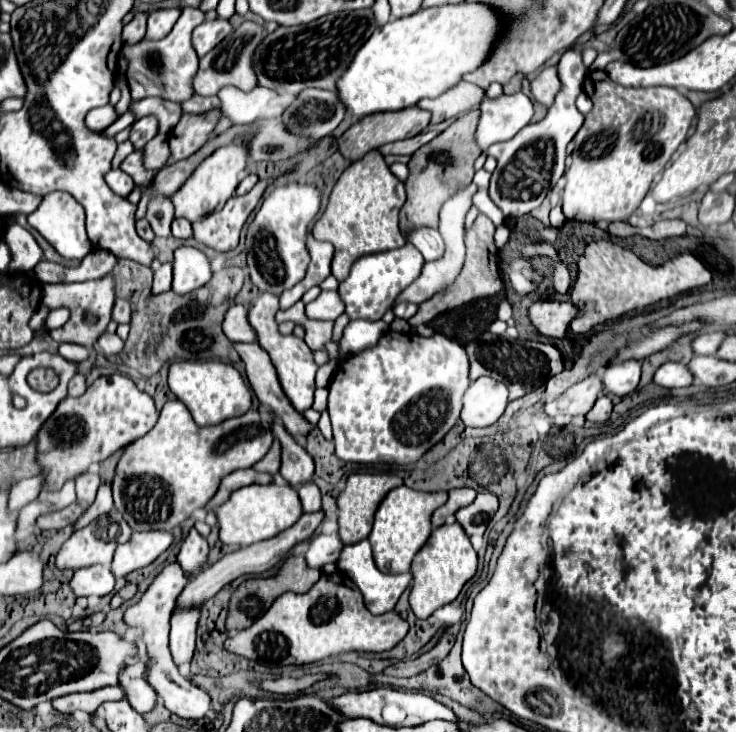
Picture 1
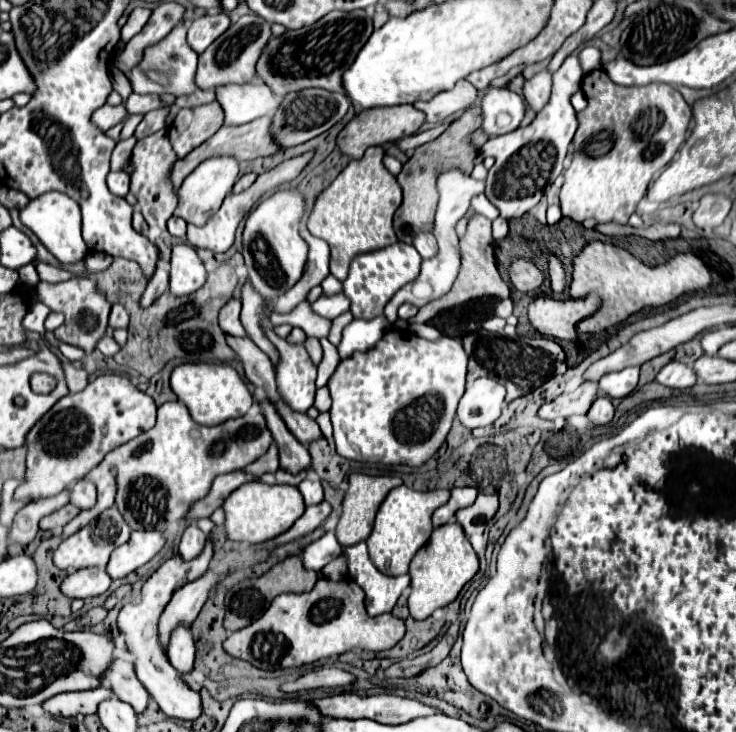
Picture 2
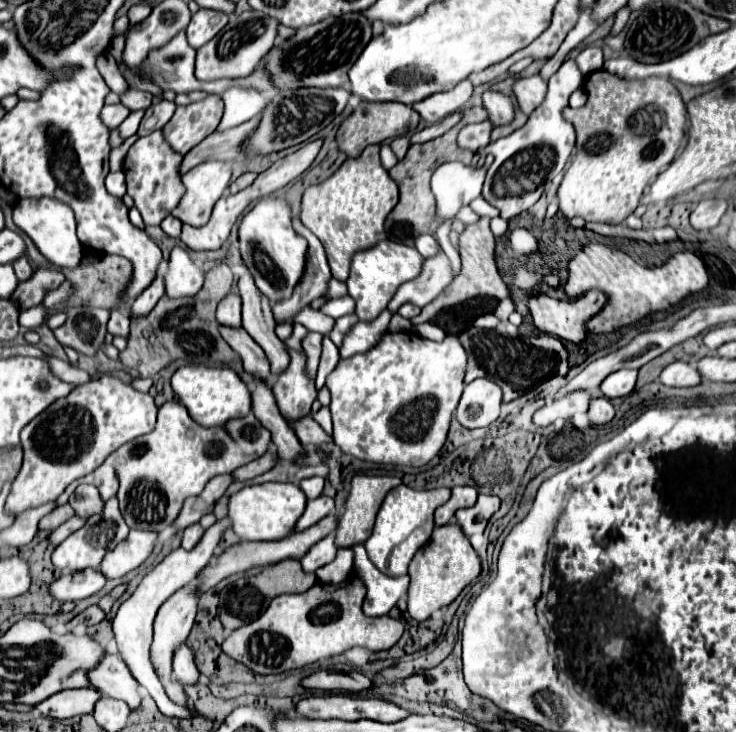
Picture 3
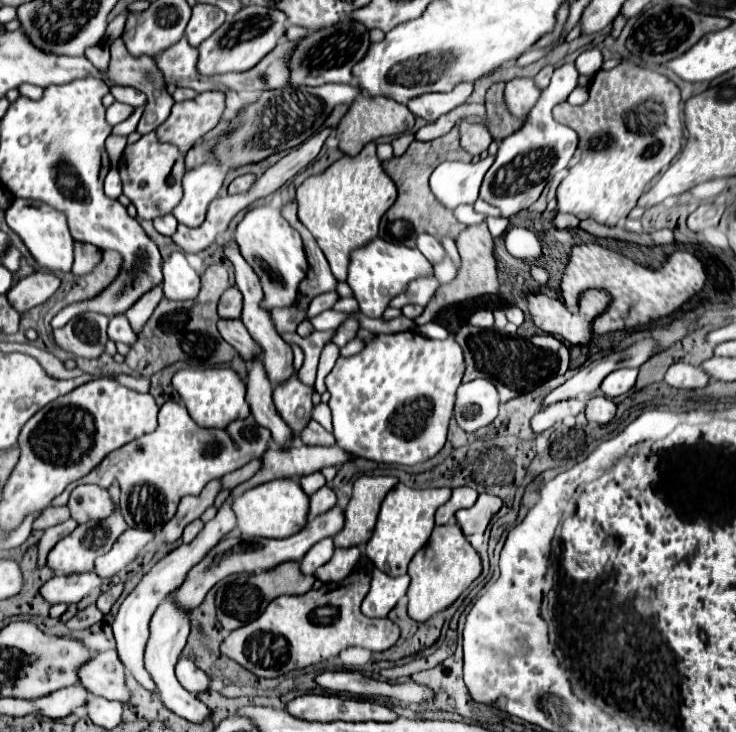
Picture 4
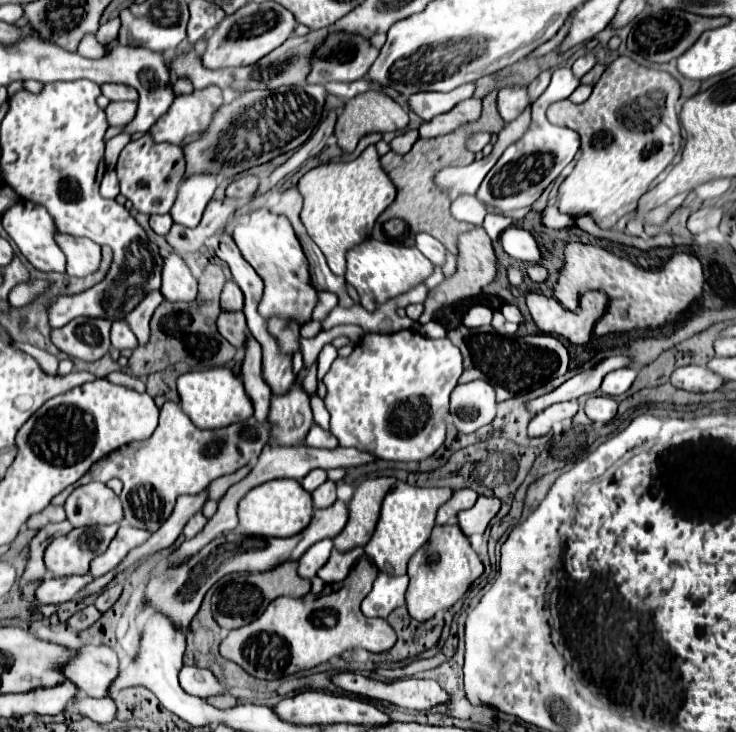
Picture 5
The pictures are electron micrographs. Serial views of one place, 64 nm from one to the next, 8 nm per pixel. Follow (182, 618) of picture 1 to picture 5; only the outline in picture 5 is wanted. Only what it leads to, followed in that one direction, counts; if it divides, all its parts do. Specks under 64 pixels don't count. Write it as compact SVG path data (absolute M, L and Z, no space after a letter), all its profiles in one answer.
M184 664L180 670L180 684L188 694L198 696L198 698L208 698L208 696L226 692L210 670L200 670L198 666Z

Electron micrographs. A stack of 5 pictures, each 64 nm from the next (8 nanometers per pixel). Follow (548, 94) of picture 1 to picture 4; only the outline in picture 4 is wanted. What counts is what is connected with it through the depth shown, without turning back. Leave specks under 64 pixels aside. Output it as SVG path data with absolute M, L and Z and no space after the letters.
M514 78L506 84L506 104L518 118L526 118L532 106L538 102L542 90L532 78Z

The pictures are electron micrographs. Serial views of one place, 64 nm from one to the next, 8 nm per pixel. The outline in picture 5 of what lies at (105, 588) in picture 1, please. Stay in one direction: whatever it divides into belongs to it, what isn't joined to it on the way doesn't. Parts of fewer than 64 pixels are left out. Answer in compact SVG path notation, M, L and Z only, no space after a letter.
M90 574L86 576L66 576L66 578L46 578L38 590L36 598L42 604L64 604L74 600L84 586L88 586L94 578Z

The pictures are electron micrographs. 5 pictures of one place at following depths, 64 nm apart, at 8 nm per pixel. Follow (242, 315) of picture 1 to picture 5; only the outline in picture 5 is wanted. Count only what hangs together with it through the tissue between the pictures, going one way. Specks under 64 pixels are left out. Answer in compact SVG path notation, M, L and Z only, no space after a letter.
M228 282L222 290L222 298L220 298L220 308L222 310L242 310L244 306L244 298L242 298L242 290L238 288L236 282Z

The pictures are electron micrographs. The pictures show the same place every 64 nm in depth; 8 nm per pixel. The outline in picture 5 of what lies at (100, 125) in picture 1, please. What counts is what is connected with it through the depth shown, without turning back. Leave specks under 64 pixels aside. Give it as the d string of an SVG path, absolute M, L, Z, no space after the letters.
M110 102L106 108L108 124L110 126L124 126L128 124L136 114L136 102Z

